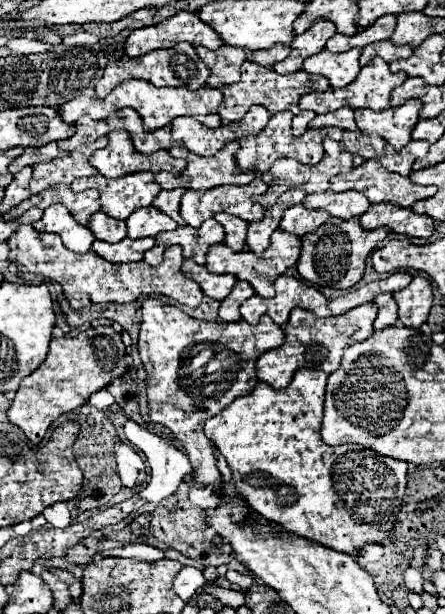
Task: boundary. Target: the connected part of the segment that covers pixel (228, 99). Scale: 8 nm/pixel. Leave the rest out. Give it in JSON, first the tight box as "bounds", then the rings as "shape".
{"bounds":[218,61,330,135],"shape":[[[244,61],[242,63],[242,79],[238,83],[222,87],[224,99],[218,107],[218,115],[220,115],[222,121],[240,121],[244,117],[244,113],[250,109],[250,105],[262,105],[270,113],[288,109],[288,111],[294,113],[292,133],[302,135],[308,129],[308,121],[314,119],[316,115],[312,111],[300,111],[298,109],[300,97],[304,93],[310,93],[310,91],[326,91],[328,87],[330,87],[330,83],[324,75],[312,75],[312,73],[302,71],[302,69],[294,71],[294,73],[288,73],[288,75],[280,75],[272,67],[264,67],[264,65],[258,65],[258,63],[252,63],[252,61]]]}

